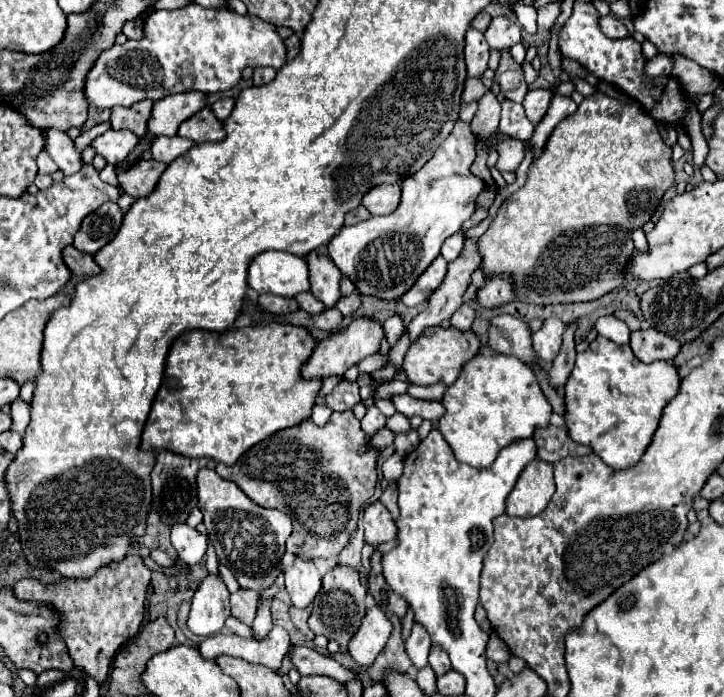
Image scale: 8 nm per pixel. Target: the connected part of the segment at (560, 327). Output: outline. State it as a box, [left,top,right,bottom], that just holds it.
[532,317,566,361]

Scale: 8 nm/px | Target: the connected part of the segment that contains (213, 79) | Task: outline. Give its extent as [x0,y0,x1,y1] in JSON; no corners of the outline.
[86,5,286,107]

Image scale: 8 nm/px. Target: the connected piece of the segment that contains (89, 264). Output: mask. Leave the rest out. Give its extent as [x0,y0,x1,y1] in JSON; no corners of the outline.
[62,245,100,275]

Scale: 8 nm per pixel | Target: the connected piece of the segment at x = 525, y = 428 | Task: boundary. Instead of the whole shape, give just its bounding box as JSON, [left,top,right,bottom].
[436,355,552,467]

